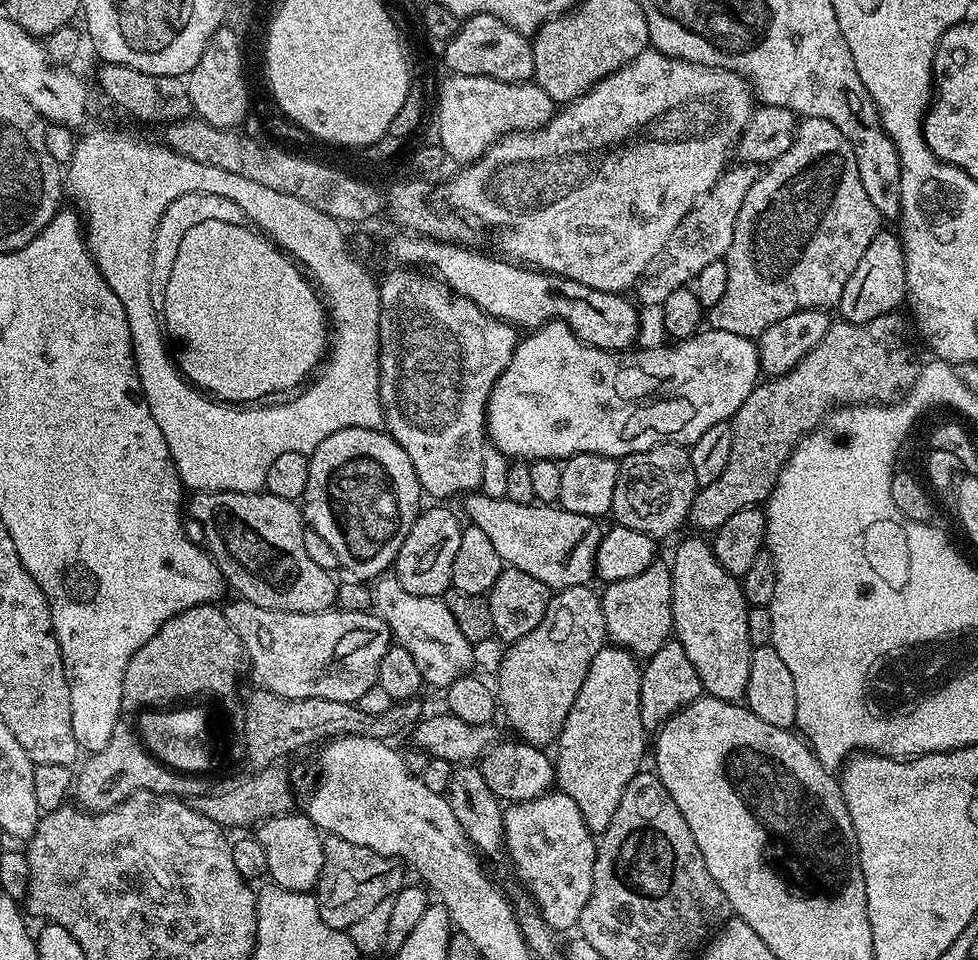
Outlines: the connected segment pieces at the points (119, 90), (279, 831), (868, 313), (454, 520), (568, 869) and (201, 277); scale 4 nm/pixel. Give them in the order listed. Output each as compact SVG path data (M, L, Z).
M101 63L96 72L96 80L104 91L104 96L112 104L117 104L128 116L148 124L167 126L193 115L187 83L178 76L142 74L130 66Z
M307 814L296 815L271 816L255 829L254 838L266 850L271 883L295 892L312 892L324 865L324 836Z
M881 230L874 234L874 242L870 242L866 254L858 261L854 274L850 274L850 282L842 290L842 298L838 305L840 320L870 322L873 318L882 318L882 314L896 312L905 303L908 294L906 286L906 266L904 265L904 245L895 231Z
M448 506L432 507L436 508L425 507L417 515L414 526L410 526L410 534L406 534L406 542L402 542L402 550L396 555L394 575L402 590L410 590L415 596L440 598L452 588L454 554L458 554L458 542L462 542L464 528L461 517L456 517Z
M549 790L533 800L518 800L504 808L504 843L506 856L512 859L520 884L525 888L532 903L538 906L542 918L553 930L575 929L580 923L580 915L590 902L594 882L594 858L596 857L597 837L586 826L578 802L565 792Z
M207 220L198 222L198 226L190 226L190 230L186 230L186 235L182 238L182 246L178 249L174 270L170 273L169 281L163 284L162 292L164 292L162 324L166 329L167 339L174 349L174 359L181 373L195 387L224 402L260 402L263 401L260 400L263 396L276 398L279 397L276 396L279 392L291 393L299 389L321 367L330 347L330 317L326 311L325 301L314 287L313 281L301 271L291 256L277 248L267 236L248 226L230 226L230 222L217 220Z

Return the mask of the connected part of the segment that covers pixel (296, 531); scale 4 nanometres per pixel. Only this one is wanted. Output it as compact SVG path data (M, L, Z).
M266 490L258 492L192 492L190 499L186 504L186 512L189 517L192 516L200 523L200 528L204 531L203 543L206 545L206 551L212 557L212 561L218 566L218 570L224 575L224 583L233 593L239 594L243 599L254 602L254 606L262 606L266 610L275 612L293 612L294 614L318 614L319 612L329 611L336 604L337 581L332 581L333 573L318 566L313 559L308 558L303 541L303 532L306 527L304 513L301 505L295 500L278 498Z

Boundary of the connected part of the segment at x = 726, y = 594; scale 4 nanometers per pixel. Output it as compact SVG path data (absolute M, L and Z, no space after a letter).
M692 534L677 546L670 567L674 639L686 650L686 658L690 658L694 670L698 670L707 695L743 701L753 649L746 626L750 605L744 599L743 583L716 561L711 543L700 534Z

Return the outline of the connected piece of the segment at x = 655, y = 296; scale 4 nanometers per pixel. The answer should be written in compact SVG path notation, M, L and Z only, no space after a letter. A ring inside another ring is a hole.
M744 164L739 167L725 168L720 181L711 188L707 196L696 207L689 210L686 218L682 218L682 222L672 235L671 251L663 257L664 265L662 265L662 260L659 267L651 274L645 275L634 289L635 295L640 295L639 303L641 305L663 305L674 290L691 285L698 270L703 270L705 266L710 266L710 262L723 260L728 255L730 242L734 238L734 222L738 218L738 210L742 210L742 202L750 190L750 186L754 186L758 175L758 168L755 164Z

